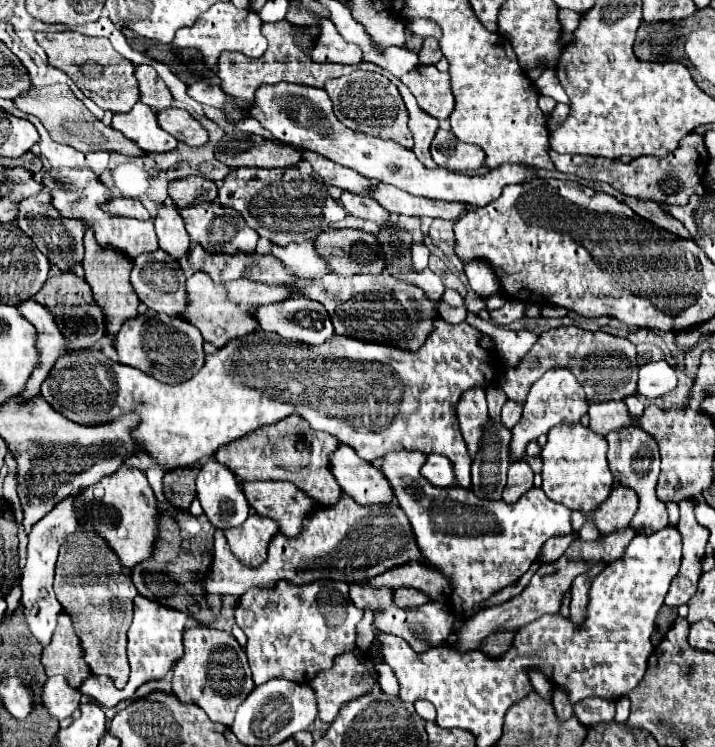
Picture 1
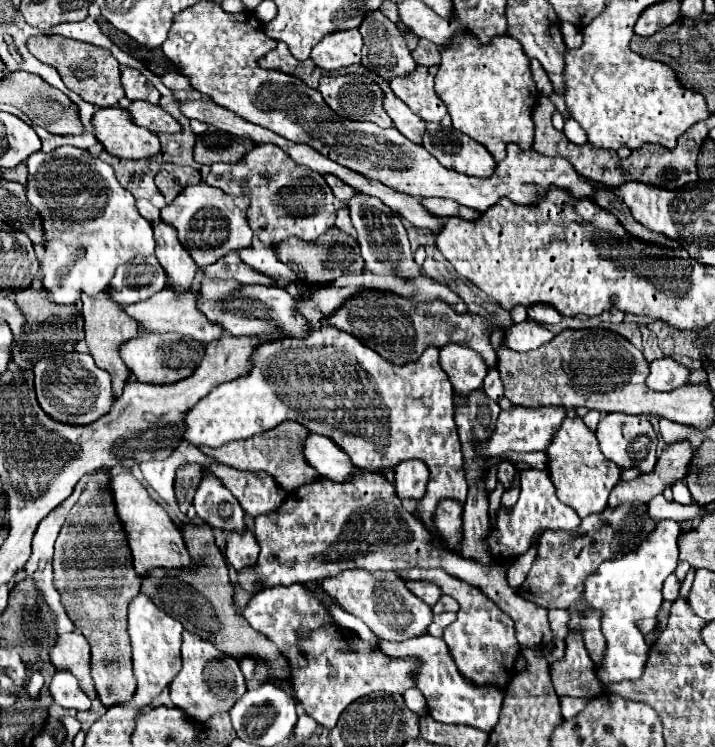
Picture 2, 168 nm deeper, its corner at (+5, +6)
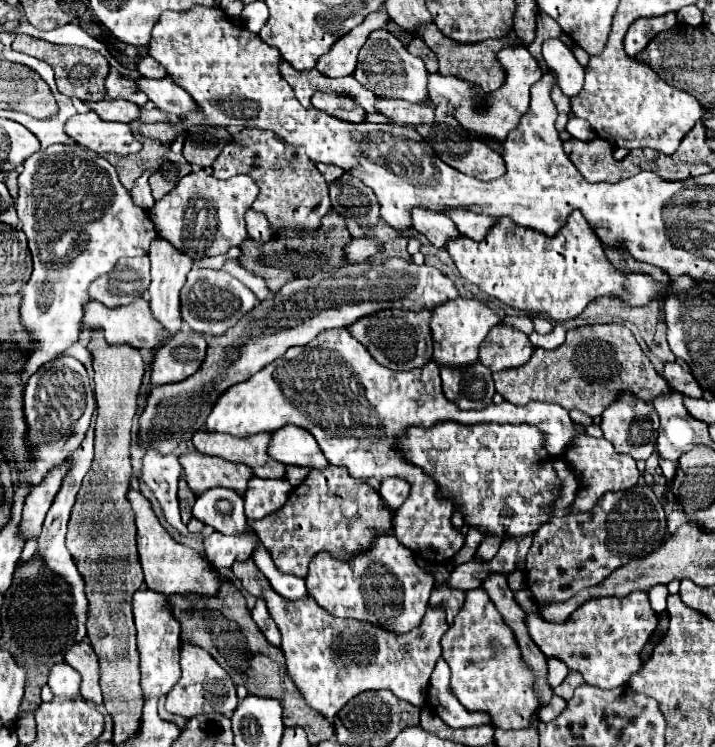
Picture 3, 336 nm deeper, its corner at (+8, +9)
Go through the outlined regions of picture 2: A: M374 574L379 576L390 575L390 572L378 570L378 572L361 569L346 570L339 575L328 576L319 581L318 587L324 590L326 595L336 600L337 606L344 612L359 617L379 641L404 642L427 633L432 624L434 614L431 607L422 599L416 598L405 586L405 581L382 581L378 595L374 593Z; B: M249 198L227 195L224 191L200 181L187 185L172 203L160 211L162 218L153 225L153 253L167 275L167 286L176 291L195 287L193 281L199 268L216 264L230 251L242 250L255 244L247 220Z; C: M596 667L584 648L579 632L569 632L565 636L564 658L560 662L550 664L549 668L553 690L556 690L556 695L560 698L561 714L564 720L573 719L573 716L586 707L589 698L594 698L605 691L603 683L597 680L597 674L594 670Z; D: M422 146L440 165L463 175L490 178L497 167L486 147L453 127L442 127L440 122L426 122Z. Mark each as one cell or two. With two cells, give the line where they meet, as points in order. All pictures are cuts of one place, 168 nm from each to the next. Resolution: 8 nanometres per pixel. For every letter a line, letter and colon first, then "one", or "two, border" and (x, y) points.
A: one
B: two, border (161, 220), (167, 222), (175, 230), (177, 240), (198, 268)
C: two, border (560, 698), (563, 696), (575, 696), (588, 699)
D: one

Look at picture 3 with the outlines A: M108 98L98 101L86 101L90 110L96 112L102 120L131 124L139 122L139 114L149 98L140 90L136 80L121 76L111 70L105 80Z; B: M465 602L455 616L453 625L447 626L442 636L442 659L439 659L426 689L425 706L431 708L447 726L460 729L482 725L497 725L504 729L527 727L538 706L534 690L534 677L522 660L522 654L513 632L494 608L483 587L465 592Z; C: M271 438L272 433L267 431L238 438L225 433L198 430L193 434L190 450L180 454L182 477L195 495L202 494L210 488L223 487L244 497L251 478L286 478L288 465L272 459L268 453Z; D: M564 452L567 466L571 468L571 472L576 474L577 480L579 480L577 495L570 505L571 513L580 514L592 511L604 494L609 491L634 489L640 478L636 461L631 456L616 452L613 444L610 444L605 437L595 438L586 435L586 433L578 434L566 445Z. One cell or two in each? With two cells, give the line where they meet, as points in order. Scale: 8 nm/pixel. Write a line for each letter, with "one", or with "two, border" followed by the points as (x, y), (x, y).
A: two, border (108, 97), (129, 99), (141, 107)
B: two, border (441, 659), (450, 670), (452, 693), (469, 710), (486, 710), (489, 713), (492, 724)
C: two, border (191, 446), (193, 445), (207, 455), (217, 456), (227, 461), (246, 463), (256, 476)
D: one

